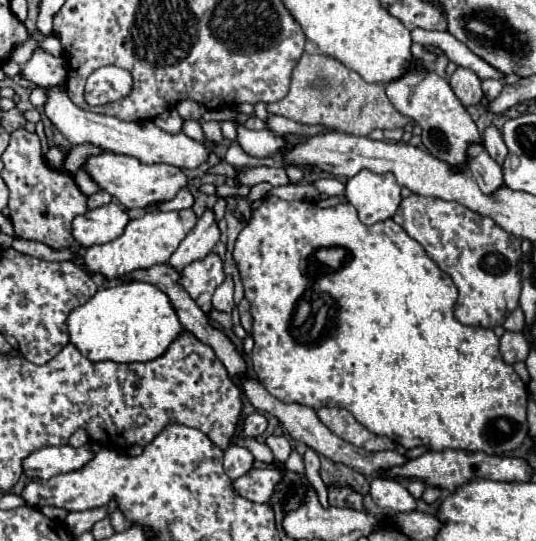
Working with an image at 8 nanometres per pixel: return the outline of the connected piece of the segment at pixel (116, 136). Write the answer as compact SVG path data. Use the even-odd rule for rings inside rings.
M59 86L49 90L49 98L45 102L45 114L49 116L49 120L59 128L59 132L75 146L75 144L95 144L107 152L115 152L115 154L125 154L125 156L133 156L145 164L155 164L155 162L165 162L183 170L193 170L201 164L205 164L209 160L211 148L207 142L199 142L193 140L189 136L185 136L183 132L179 134L169 134L161 128L157 128L151 120L145 122L125 122L113 116L105 116L105 114L93 114L87 110L77 108L65 94L65 90L61 90Z

